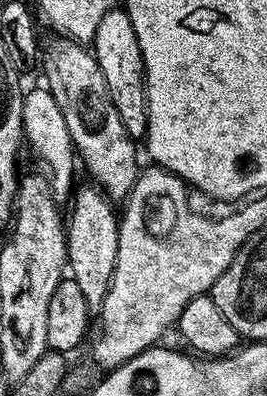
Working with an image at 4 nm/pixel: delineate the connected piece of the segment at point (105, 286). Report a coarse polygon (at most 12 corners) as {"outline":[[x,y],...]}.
{"outline":[[99,186],[66,214],[67,269],[99,311],[118,256],[117,207]]}

